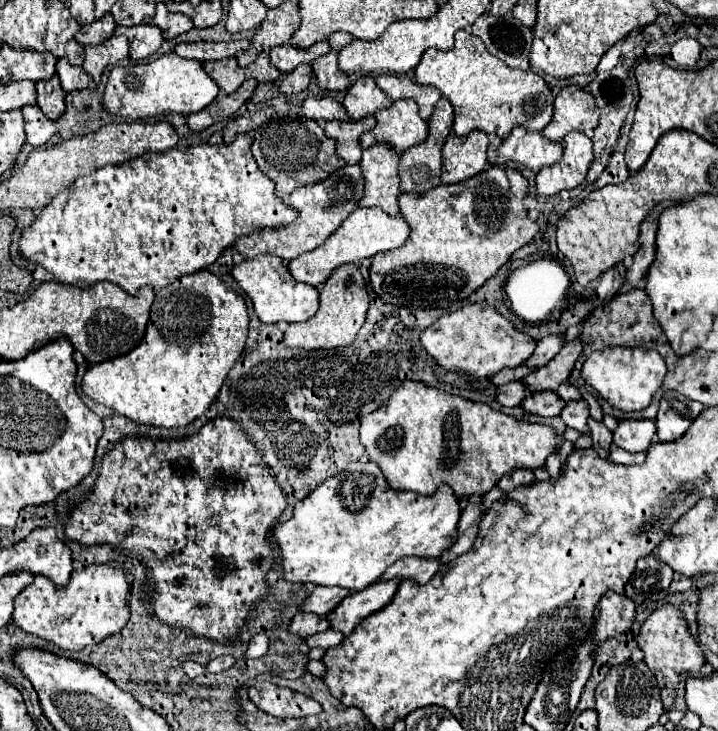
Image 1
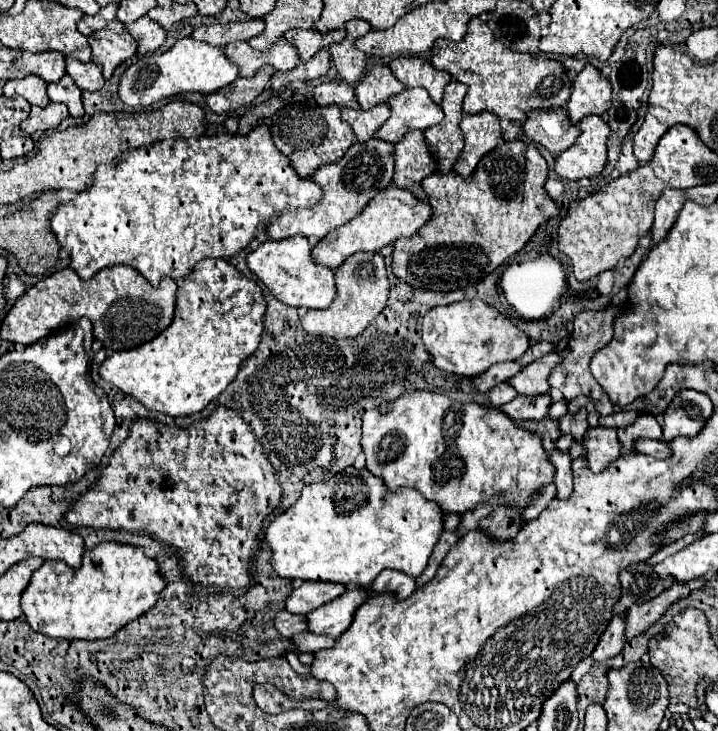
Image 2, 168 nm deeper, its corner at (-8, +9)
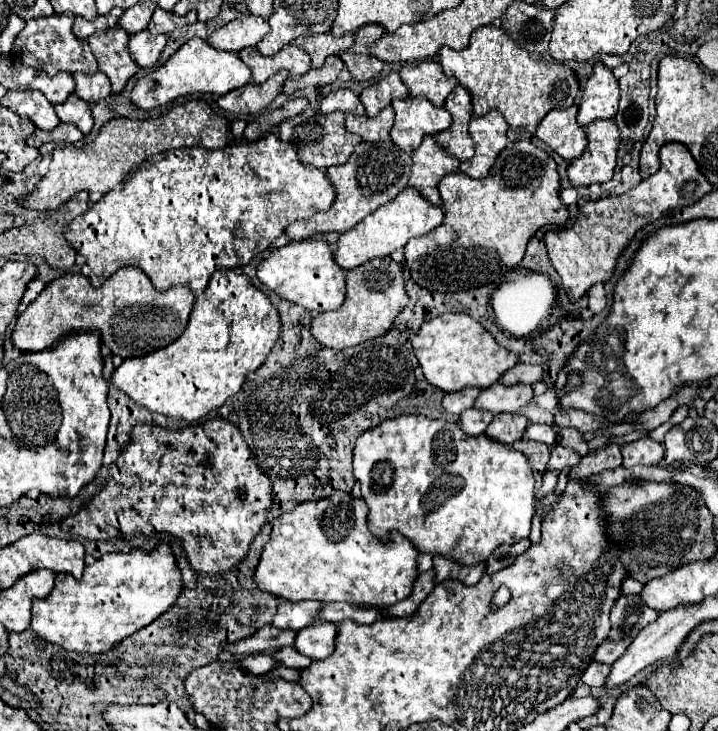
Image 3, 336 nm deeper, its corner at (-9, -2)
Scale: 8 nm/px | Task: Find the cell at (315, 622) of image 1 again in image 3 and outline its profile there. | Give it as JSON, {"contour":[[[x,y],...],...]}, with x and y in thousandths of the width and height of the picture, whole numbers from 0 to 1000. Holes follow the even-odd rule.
{"contour":[[[368,855],[357,863],[357,869],[334,874],[331,880],[309,882],[309,888],[323,896],[354,896],[354,893],[365,893],[365,891],[376,891],[376,888],[382,891],[382,888],[409,882],[409,874],[412,874],[412,863],[404,863],[404,860],[393,863],[393,860]]]}

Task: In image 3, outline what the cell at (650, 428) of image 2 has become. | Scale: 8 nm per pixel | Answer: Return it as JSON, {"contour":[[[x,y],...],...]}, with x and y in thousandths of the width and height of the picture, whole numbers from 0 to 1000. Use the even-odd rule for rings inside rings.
{"contour":[[[889,601],[883,606],[866,609],[866,625],[866,636],[872,642],[883,636],[916,636],[925,628],[925,611],[908,601]]]}

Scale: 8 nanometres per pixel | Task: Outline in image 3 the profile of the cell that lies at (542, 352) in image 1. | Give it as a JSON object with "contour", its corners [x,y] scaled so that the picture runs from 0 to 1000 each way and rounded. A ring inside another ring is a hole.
{"contour":[[[721,497],[719,502],[713,502],[710,508],[705,508],[699,513],[699,527],[705,529],[713,529],[713,527],[744,527],[749,521],[755,521],[755,502],[752,499],[730,499],[730,497]]]}

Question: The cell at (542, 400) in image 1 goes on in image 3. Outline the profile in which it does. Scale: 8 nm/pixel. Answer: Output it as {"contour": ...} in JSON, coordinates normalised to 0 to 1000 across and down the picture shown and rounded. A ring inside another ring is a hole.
{"contour":[[[699,565],[688,568],[682,581],[677,584],[674,595],[682,595],[682,601],[694,601],[696,606],[713,609],[719,601],[727,601],[727,592],[735,581],[735,573],[721,565]]]}

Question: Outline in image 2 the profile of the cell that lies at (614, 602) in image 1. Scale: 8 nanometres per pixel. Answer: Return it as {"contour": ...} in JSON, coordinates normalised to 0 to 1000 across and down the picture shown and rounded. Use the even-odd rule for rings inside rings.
{"contour":[[[873,837],[851,845],[845,862],[837,867],[831,886],[826,889],[826,903],[848,903],[859,897],[859,892],[865,892],[870,881],[870,848],[873,848]]]}

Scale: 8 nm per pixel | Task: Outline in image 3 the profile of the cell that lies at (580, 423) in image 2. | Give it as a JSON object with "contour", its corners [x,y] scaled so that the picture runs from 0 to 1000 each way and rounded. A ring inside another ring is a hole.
{"contour":[[[774,609],[774,611],[769,614],[769,622],[766,622],[766,631],[763,631],[760,644],[769,644],[769,642],[783,644],[783,642],[799,639],[799,636],[805,636],[805,633],[808,633],[808,622],[805,622],[802,617],[788,614],[788,611],[783,611],[783,609]]]}

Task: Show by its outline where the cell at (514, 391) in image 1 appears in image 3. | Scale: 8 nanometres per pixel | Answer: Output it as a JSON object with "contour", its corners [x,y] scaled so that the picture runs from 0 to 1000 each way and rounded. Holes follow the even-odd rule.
{"contour":[[[649,560],[643,562],[641,573],[638,573],[638,584],[643,584],[643,590],[649,590],[649,595],[671,595],[674,587],[680,584],[680,579],[685,576],[685,565],[680,562],[663,562],[663,560]]]}

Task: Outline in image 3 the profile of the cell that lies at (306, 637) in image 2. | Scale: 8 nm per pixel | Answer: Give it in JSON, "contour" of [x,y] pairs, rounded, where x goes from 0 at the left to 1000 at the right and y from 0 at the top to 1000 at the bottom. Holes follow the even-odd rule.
{"contour":[[[396,885],[396,888],[384,891],[379,899],[382,899],[382,904],[387,904],[387,910],[407,912],[407,915],[423,915],[435,907],[432,902],[426,902],[426,896],[415,896],[415,891],[407,885]]]}

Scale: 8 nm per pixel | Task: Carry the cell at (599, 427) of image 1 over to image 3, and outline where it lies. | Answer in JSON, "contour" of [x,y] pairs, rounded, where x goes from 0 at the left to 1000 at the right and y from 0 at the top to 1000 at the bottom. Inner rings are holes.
{"contour":[[[850,609],[850,611],[838,611],[830,614],[827,620],[819,620],[816,625],[811,625],[811,631],[794,642],[791,653],[794,655],[816,655],[825,653],[830,647],[838,647],[844,642],[858,642],[866,636],[866,620],[861,609]]]}

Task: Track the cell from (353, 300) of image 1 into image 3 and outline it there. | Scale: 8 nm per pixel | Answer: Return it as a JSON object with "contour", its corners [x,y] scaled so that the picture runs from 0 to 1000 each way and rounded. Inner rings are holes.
{"contour":[[[546,352],[518,354],[496,368],[487,368],[482,376],[482,393],[485,393],[482,412],[476,415],[474,423],[446,428],[443,434],[435,436],[432,445],[435,461],[451,475],[482,477],[535,458],[568,415],[568,401],[563,390],[565,382],[560,373],[560,363],[552,360]]]}

